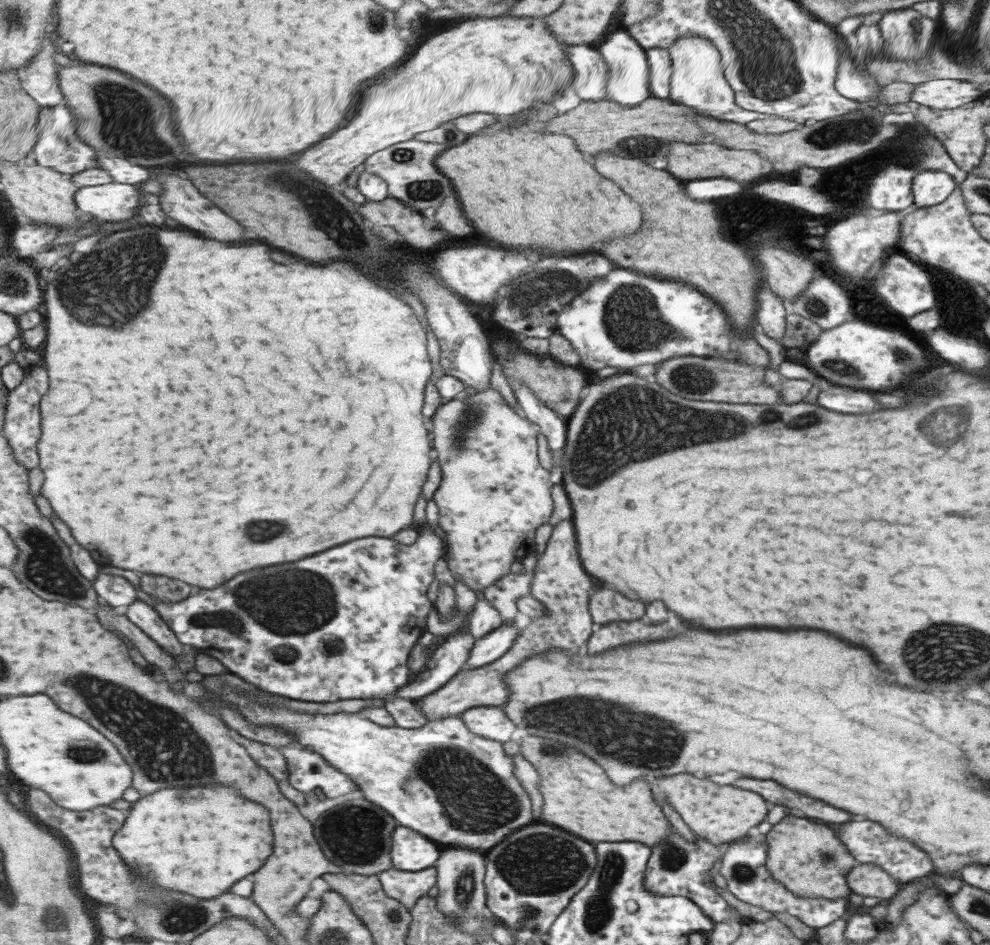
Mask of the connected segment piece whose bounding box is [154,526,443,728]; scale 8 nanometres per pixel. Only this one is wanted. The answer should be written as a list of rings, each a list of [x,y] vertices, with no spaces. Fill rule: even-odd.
[[[425,526],[415,530],[417,537],[413,544],[399,544],[381,536],[353,540],[293,564],[245,572],[235,580],[229,580],[233,582],[233,590],[227,590],[225,586],[203,590],[201,594],[187,598],[185,606],[183,602],[167,604],[154,598],[155,609],[183,644],[210,650],[210,656],[216,657],[230,672],[261,690],[318,703],[381,699],[382,707],[399,728],[421,728],[425,716],[416,708],[415,701],[399,696],[398,690],[410,681],[405,662],[413,642],[425,630],[425,618],[431,610],[431,604],[425,598],[427,586],[433,580],[429,572],[433,572],[431,568],[443,554],[443,544]],[[215,594],[221,594],[221,602]]]

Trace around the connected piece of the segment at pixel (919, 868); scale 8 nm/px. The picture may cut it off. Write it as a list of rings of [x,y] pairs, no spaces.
[[[871,820],[849,822],[849,824],[841,824],[837,832],[841,832],[841,840],[845,840],[845,848],[852,853],[857,864],[877,865],[877,867],[885,869],[888,876],[897,880],[899,884],[904,885],[918,880],[919,877],[925,877],[933,869],[931,858],[925,854],[924,850],[919,850],[917,846],[913,846],[911,842],[907,842],[903,838],[895,838],[895,836],[887,834],[887,830],[883,826],[879,826],[877,822],[871,822]]]

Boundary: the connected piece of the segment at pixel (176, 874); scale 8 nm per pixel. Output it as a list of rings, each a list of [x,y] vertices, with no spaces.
[[[227,786],[165,788],[151,796],[141,796],[132,804],[124,827],[116,832],[113,844],[133,872],[151,880],[159,888],[185,892],[201,900],[217,898],[245,876],[257,872],[273,854],[273,832],[267,808],[241,798]]]

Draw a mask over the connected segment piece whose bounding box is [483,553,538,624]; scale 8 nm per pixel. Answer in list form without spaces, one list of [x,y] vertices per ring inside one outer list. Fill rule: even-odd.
[[[530,553],[529,556],[522,557],[523,572],[521,574],[509,572],[503,578],[484,588],[483,598],[487,602],[491,602],[491,606],[499,612],[502,624],[515,623],[515,616],[517,616],[518,611],[515,608],[517,597],[529,594],[529,585],[537,558],[537,553]]]

